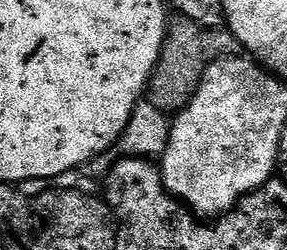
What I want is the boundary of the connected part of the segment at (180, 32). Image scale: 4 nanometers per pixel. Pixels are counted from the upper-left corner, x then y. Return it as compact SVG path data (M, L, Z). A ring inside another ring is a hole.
M178 16L177 21L170 20L165 31L165 42L161 48L161 57L153 68L153 76L149 79L147 101L168 115L176 115L189 104L191 90L201 86L201 80L205 72L222 57L232 57L242 52L241 44L234 39L228 28L205 29L199 23L191 19Z

